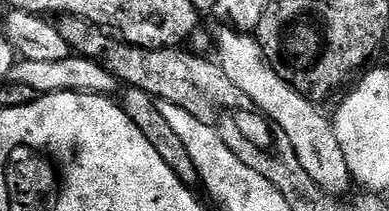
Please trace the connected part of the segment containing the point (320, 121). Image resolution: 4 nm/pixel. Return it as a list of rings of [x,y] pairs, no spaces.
[[[224,27],[224,30],[216,37],[216,49],[220,52],[218,63],[226,75],[250,99],[254,99],[256,106],[266,116],[272,124],[278,126],[282,131],[286,131],[286,139],[294,143],[294,155],[298,155],[298,163],[302,163],[302,168],[310,174],[310,179],[322,187],[322,191],[344,195],[349,192],[348,188],[353,188],[354,182],[350,175],[350,167],[346,167],[346,155],[342,151],[342,143],[338,135],[334,135],[334,127],[329,114],[323,113],[321,106],[315,101],[306,99],[278,71],[274,71],[264,58],[264,52],[259,41],[248,31],[237,31],[231,27]]]

